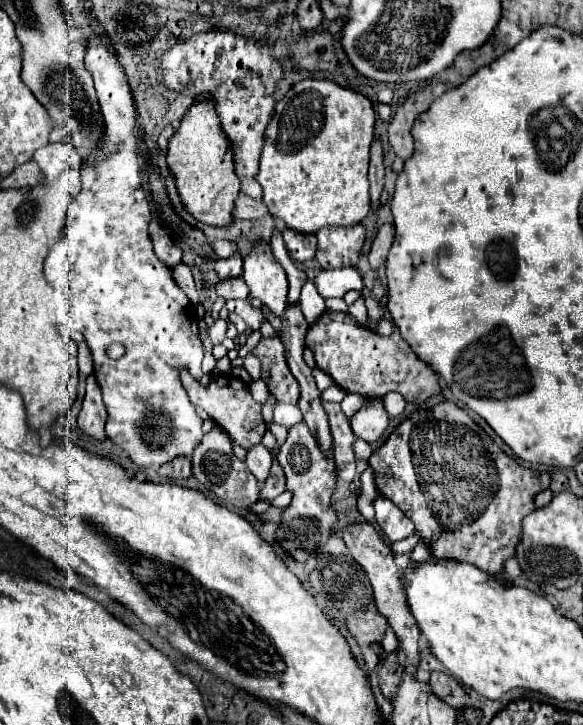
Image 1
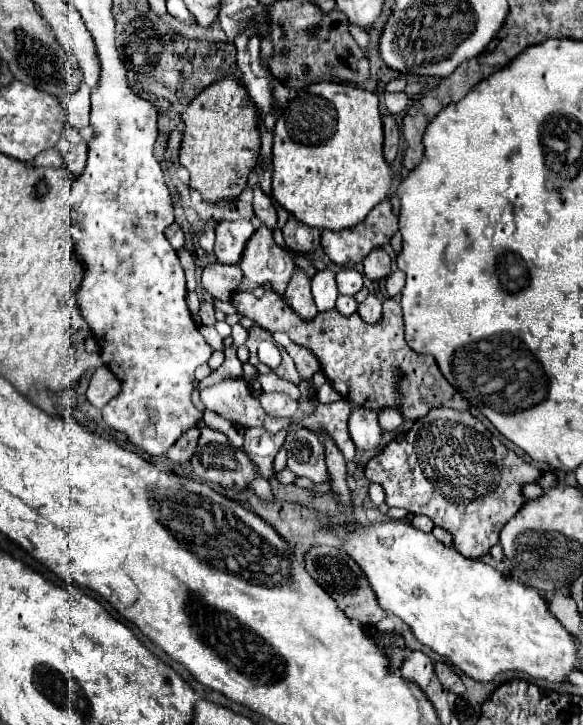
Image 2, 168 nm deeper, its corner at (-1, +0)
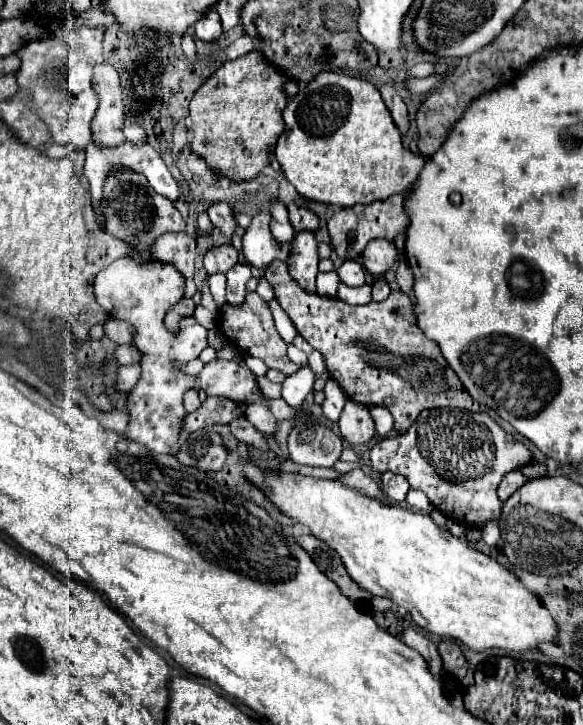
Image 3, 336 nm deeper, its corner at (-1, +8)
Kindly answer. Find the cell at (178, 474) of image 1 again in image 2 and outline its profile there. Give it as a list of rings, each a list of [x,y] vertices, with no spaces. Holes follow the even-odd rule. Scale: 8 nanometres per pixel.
[[[194,426],[190,428],[186,434],[182,434],[182,438],[178,438],[178,442],[174,442],[174,446],[168,450],[168,458],[174,464],[184,464],[190,460],[190,456],[196,450],[196,442],[200,438],[200,428]]]

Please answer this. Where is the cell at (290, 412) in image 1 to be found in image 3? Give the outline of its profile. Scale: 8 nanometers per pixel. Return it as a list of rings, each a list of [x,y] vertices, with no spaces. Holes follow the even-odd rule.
[[[310,366],[300,368],[298,372],[290,374],[284,382],[282,382],[282,400],[294,408],[302,406],[302,402],[306,400],[308,392],[314,386],[314,374],[310,370]]]

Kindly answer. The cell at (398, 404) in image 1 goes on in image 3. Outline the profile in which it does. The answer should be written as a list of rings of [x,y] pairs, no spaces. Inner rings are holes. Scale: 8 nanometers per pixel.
[[[370,406],[370,412],[372,412],[372,418],[376,422],[376,432],[380,436],[386,436],[394,428],[394,416],[384,406]]]

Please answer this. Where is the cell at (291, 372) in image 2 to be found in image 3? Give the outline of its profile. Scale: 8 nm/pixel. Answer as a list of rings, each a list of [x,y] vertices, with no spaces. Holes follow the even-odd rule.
[[[252,292],[252,294],[246,296],[246,302],[244,302],[242,308],[234,308],[230,304],[224,304],[220,308],[220,314],[218,314],[218,328],[220,328],[220,324],[222,324],[222,332],[226,334],[228,340],[232,340],[240,350],[248,352],[250,356],[260,358],[268,368],[280,370],[286,376],[288,374],[294,374],[298,370],[298,366],[286,356],[288,344],[280,338],[278,330],[274,326],[272,314],[268,310],[268,304],[256,292]]]

